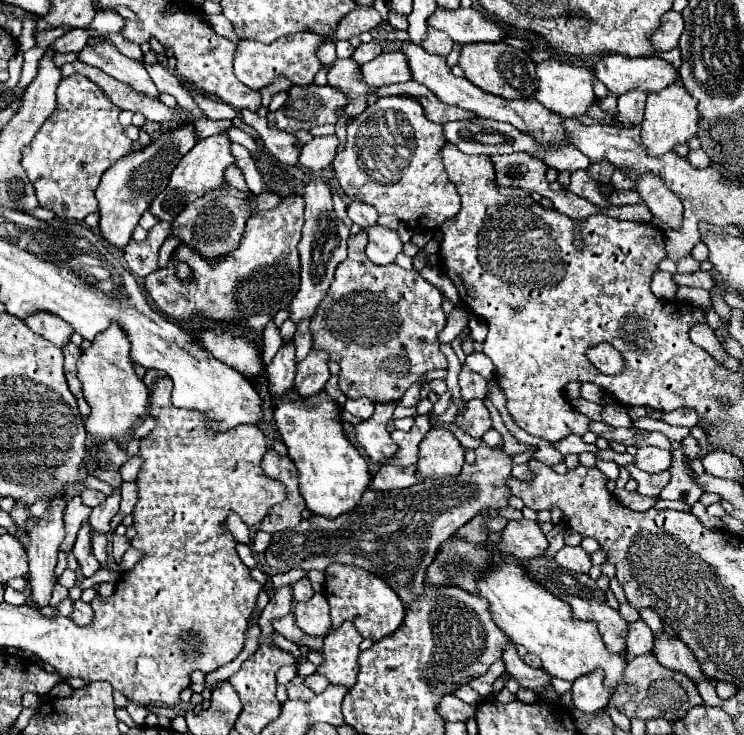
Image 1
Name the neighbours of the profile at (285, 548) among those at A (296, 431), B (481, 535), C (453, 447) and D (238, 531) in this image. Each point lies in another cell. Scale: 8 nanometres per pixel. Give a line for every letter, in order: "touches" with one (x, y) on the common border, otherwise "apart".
A: touches (343, 513)
B: touches (467, 522)
C: touches (444, 477)
D: apart

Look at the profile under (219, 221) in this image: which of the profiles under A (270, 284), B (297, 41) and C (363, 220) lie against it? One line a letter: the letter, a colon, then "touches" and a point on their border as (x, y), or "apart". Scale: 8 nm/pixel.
A: touches (222, 254)
B: apart
C: apart

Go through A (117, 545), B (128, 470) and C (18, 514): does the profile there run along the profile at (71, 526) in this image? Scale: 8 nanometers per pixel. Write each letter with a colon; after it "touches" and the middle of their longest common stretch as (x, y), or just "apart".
A: apart
B: apart
C: apart

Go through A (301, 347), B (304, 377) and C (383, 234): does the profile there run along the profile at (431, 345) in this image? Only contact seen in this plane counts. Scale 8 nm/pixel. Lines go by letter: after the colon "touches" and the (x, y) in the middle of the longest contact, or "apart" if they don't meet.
A: touches (310, 333)
B: touches (322, 351)
C: touches (368, 257)

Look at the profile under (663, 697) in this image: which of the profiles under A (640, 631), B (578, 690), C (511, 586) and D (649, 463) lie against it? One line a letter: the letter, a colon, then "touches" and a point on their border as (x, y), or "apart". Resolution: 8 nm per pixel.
A: touches (639, 655)
B: touches (608, 698)
C: touches (623, 677)
D: apart

